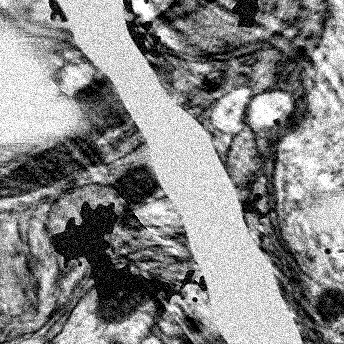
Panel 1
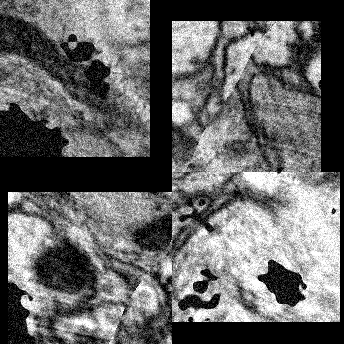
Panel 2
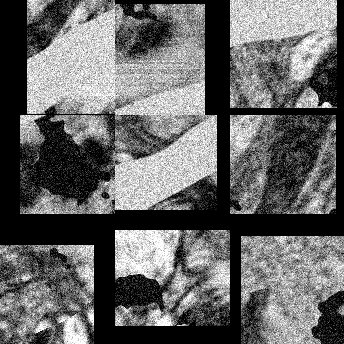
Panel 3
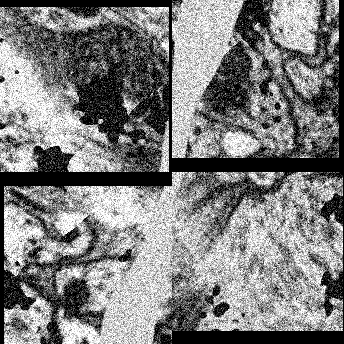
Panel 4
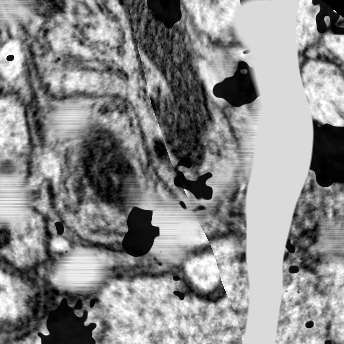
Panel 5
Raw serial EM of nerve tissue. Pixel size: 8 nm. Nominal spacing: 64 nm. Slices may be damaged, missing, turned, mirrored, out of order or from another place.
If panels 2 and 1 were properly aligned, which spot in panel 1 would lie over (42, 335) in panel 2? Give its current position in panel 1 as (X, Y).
(163, 340)

